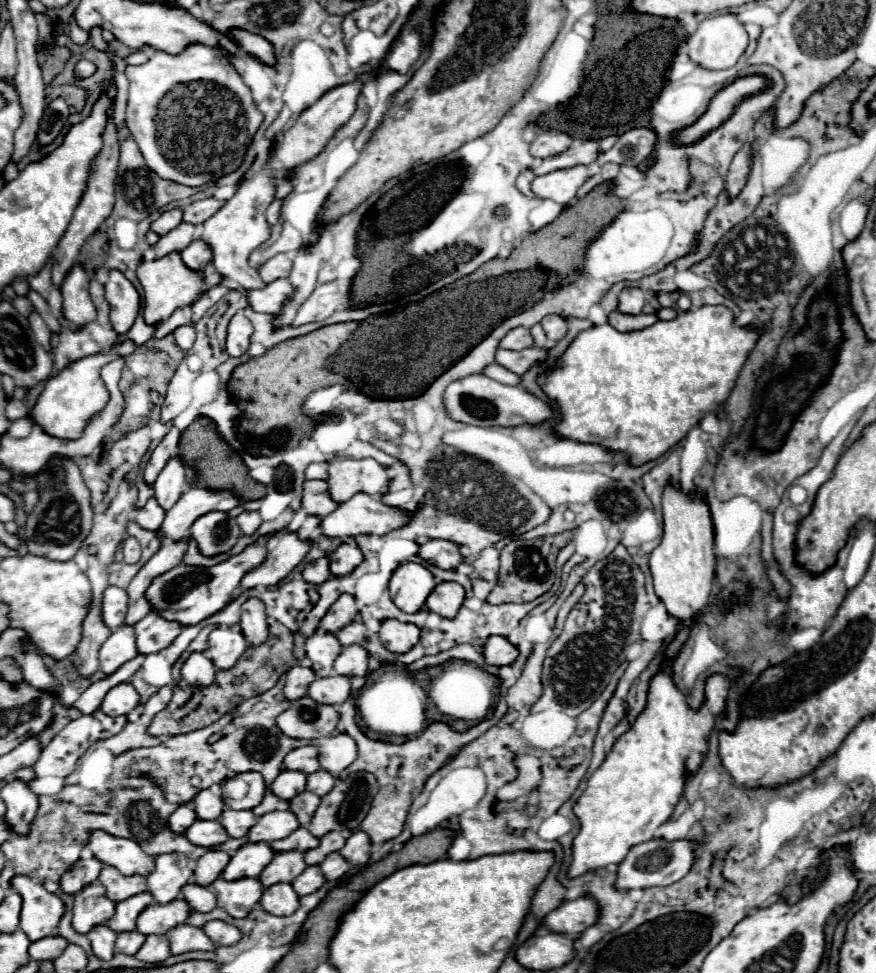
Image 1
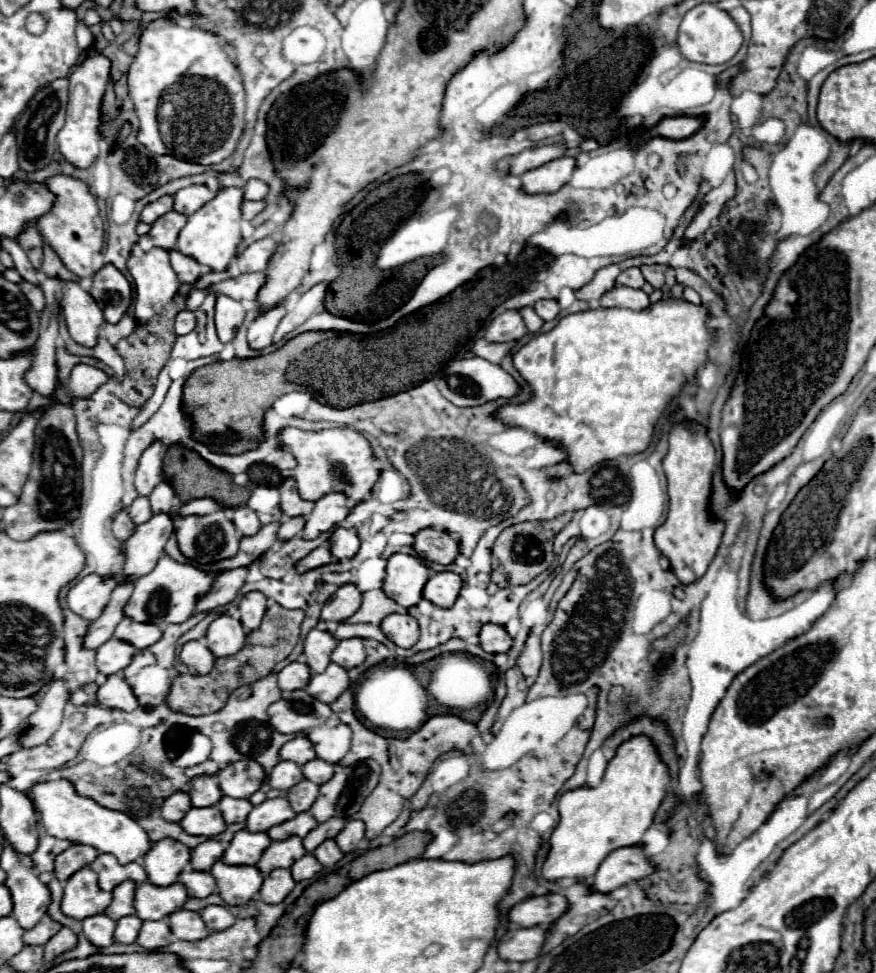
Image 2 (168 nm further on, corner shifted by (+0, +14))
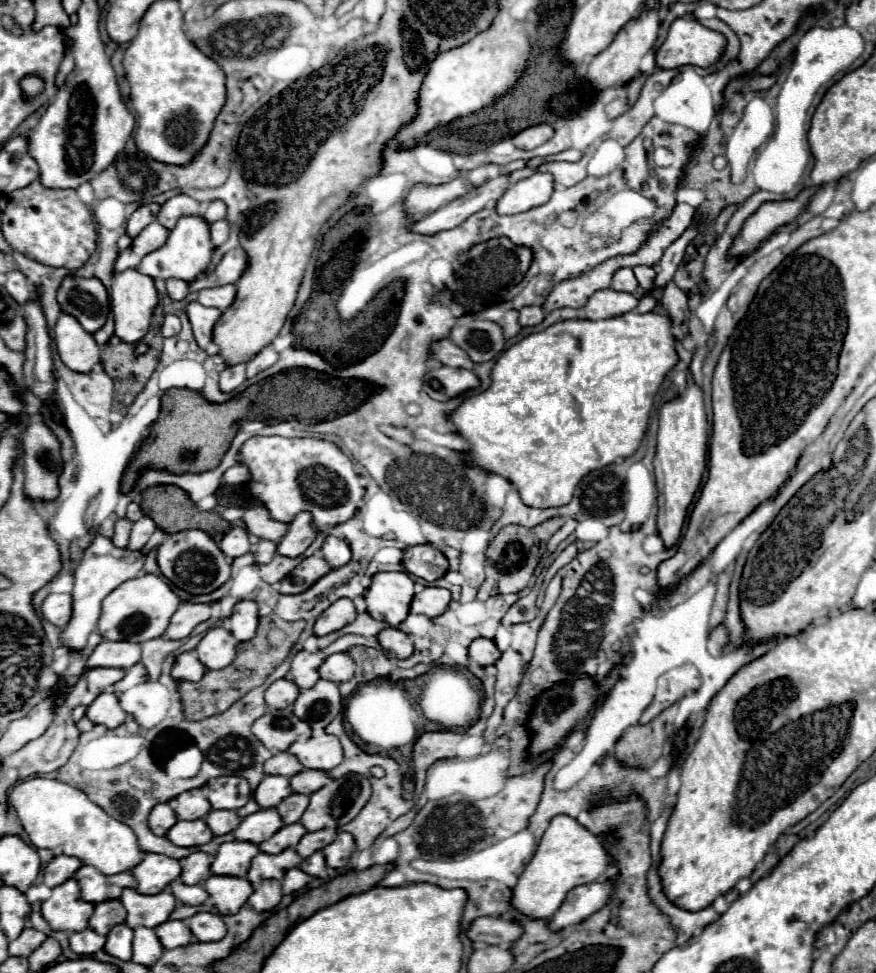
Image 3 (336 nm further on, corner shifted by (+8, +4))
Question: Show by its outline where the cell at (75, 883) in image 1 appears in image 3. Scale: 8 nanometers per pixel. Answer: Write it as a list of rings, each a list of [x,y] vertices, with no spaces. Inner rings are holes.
[[[56,856],[46,868],[44,868],[44,884],[48,888],[54,888],[58,884],[62,884],[64,880],[72,878],[78,870],[82,868],[82,862],[72,858],[72,856]]]

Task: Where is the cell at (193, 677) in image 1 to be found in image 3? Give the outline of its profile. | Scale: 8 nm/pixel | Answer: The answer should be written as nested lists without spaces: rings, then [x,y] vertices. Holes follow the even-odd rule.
[[[182,652],[180,656],[176,656],[176,664],[172,668],[172,678],[174,680],[190,680],[190,682],[198,682],[204,676],[206,668],[202,666],[202,662],[196,658],[194,652]]]

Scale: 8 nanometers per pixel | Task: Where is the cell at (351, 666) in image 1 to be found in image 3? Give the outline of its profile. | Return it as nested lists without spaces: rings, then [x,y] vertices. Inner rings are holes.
[[[338,652],[338,654],[332,654],[324,660],[324,664],[320,666],[320,676],[324,680],[330,680],[330,682],[346,682],[354,676],[354,670],[356,670],[356,664],[354,660],[348,656],[348,652]]]

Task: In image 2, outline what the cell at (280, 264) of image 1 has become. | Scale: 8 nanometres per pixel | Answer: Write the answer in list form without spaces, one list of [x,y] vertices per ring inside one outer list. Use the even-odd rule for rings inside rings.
[[[268,236],[254,244],[250,244],[240,256],[238,256],[238,268],[240,272],[258,272],[268,266],[268,258],[272,256],[272,250],[276,250],[276,238]]]

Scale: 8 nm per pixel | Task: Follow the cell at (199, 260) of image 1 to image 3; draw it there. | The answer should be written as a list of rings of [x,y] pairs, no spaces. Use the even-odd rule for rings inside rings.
[[[168,280],[166,288],[168,288],[170,298],[174,298],[174,300],[184,300],[188,294],[188,282],[184,282],[184,280]]]

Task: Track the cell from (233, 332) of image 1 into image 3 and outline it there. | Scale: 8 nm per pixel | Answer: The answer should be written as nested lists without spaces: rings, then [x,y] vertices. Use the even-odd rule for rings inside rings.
[[[190,302],[188,308],[188,318],[192,322],[194,338],[202,350],[206,350],[212,344],[212,324],[220,320],[220,310],[218,308],[206,308],[198,302]]]

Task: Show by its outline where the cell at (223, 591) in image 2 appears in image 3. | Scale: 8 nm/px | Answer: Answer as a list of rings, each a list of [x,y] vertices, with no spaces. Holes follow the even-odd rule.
[[[184,602],[178,606],[176,614],[170,620],[168,630],[164,632],[166,638],[188,638],[190,632],[204,620],[208,620],[212,614],[212,604],[192,604]]]

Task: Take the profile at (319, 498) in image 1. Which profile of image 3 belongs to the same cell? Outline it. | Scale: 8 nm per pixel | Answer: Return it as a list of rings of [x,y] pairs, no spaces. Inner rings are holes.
[[[264,506],[248,508],[244,514],[244,522],[246,522],[246,530],[250,534],[264,538],[264,540],[278,542],[280,536],[284,536],[284,532],[288,532],[288,524],[280,524],[280,520],[272,520],[272,516],[268,516],[268,508],[264,508]]]

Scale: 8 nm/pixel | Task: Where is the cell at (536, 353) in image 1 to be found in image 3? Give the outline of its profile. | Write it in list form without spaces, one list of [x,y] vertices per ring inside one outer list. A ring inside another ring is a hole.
[[[440,340],[434,344],[432,348],[432,358],[446,364],[446,366],[456,366],[456,368],[468,368],[472,370],[474,364],[472,360],[468,360],[468,354],[458,348],[456,344],[452,344],[450,340]]]

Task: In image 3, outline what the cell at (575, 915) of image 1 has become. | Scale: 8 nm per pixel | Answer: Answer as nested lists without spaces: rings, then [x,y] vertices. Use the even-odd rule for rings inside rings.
[[[476,918],[468,930],[468,936],[474,942],[488,942],[494,946],[510,948],[518,938],[524,928],[516,920],[504,920],[504,918]]]

